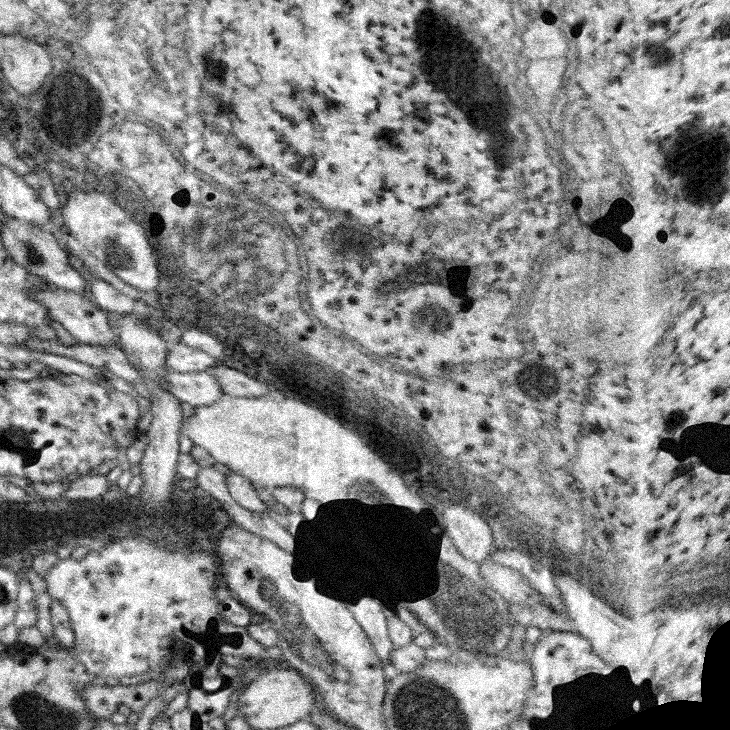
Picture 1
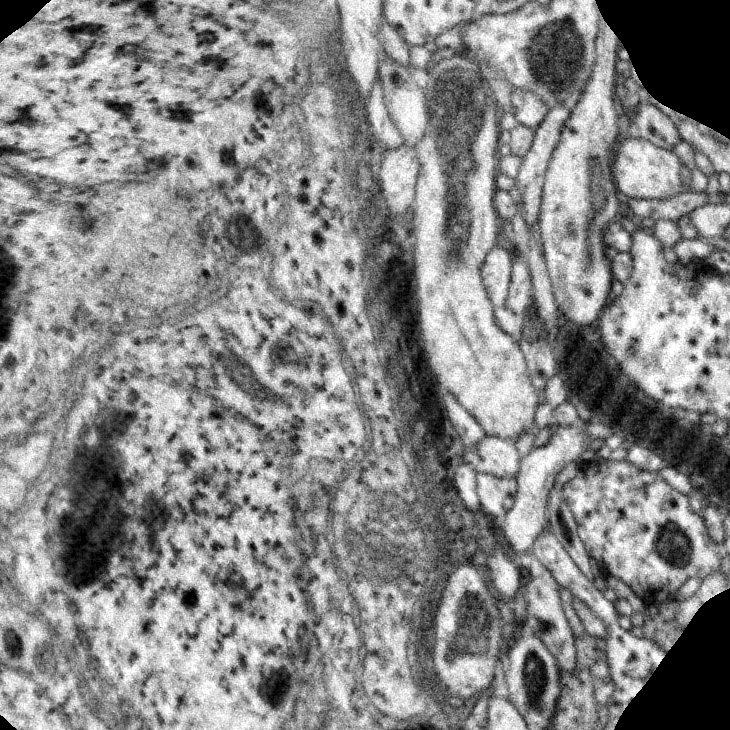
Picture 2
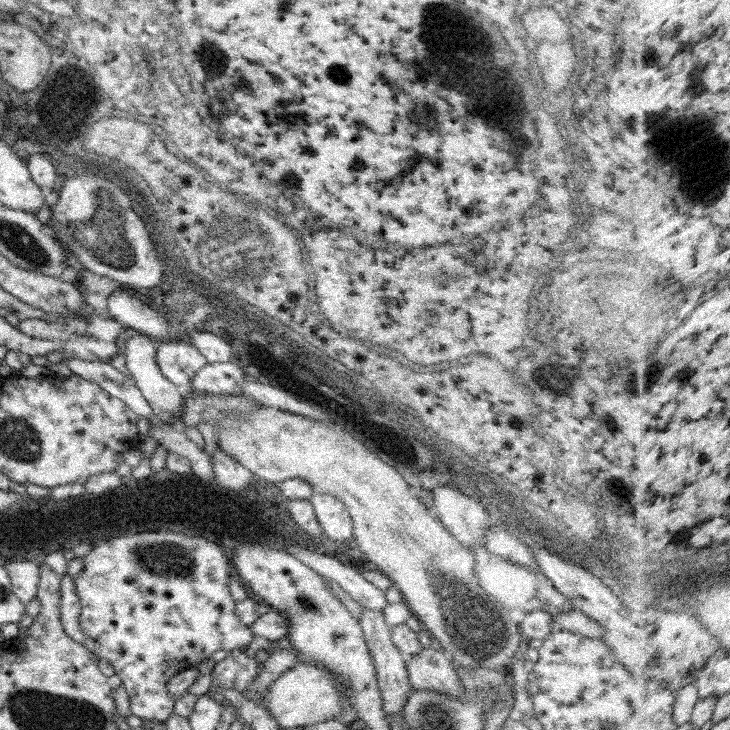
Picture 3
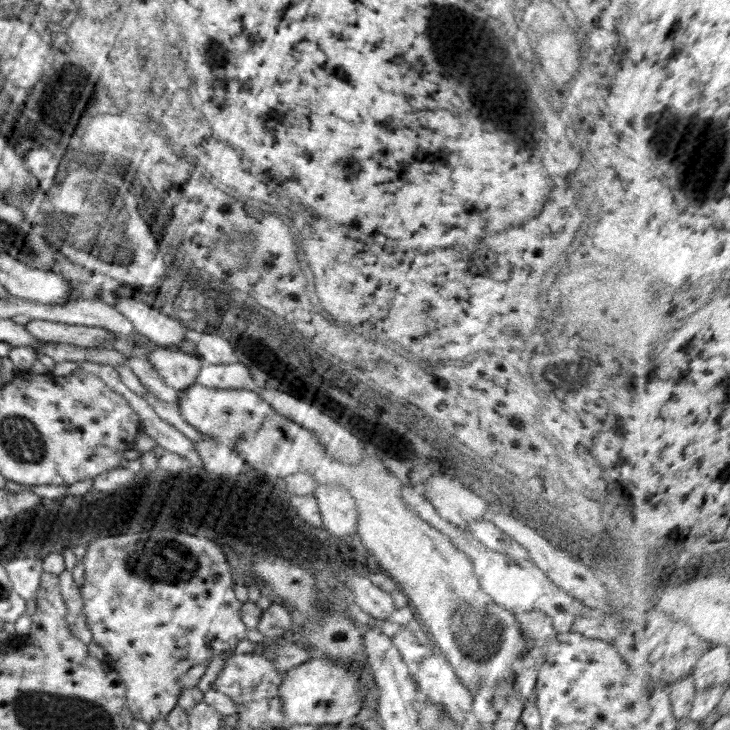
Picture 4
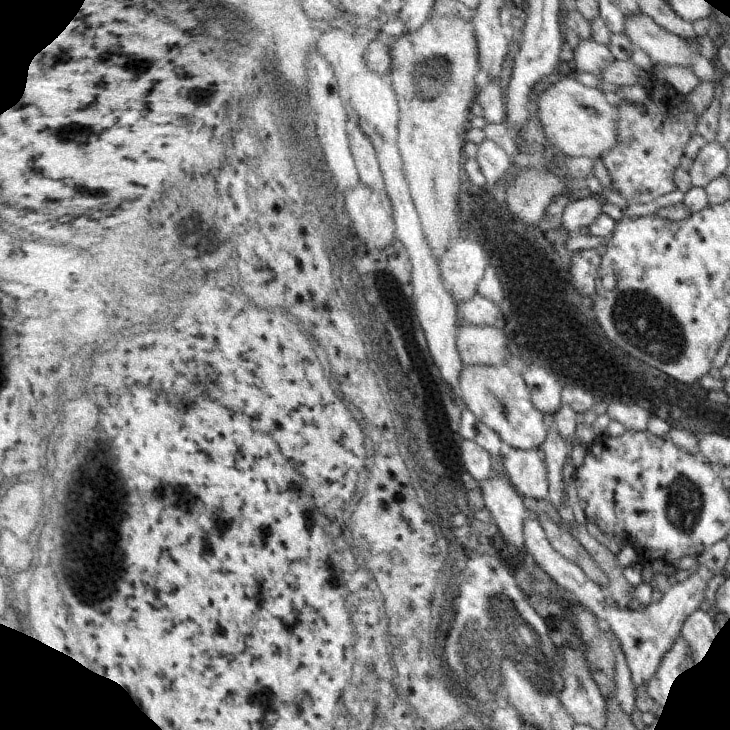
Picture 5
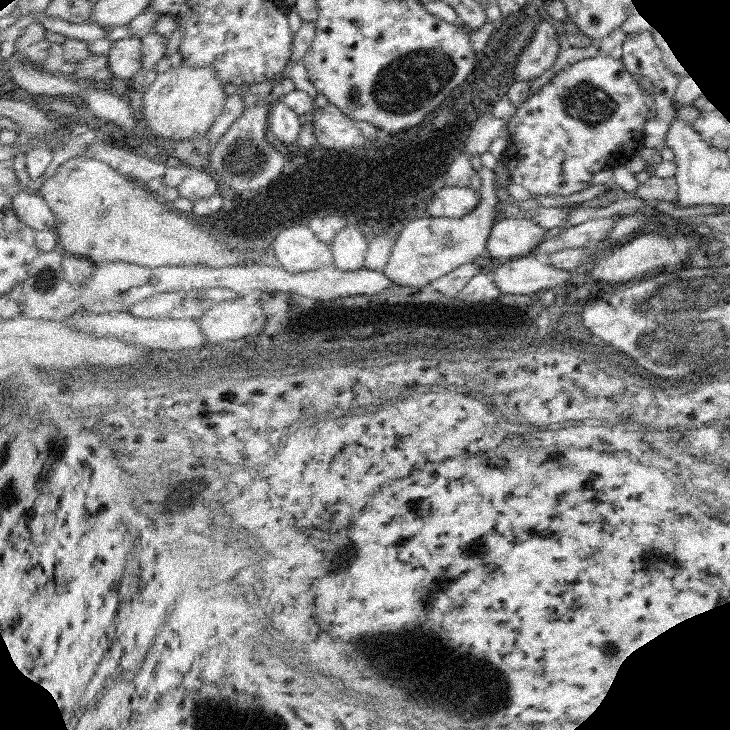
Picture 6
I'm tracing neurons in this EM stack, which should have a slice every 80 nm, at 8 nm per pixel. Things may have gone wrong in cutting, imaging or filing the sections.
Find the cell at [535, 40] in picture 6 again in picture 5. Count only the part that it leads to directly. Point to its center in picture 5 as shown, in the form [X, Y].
[719, 450]

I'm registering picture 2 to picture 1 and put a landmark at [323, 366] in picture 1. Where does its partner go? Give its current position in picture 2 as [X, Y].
[397, 393]

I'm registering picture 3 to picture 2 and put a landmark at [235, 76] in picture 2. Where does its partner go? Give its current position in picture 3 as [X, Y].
[656, 490]

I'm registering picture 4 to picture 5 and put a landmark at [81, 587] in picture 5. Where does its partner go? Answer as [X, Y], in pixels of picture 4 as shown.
[466, 19]

